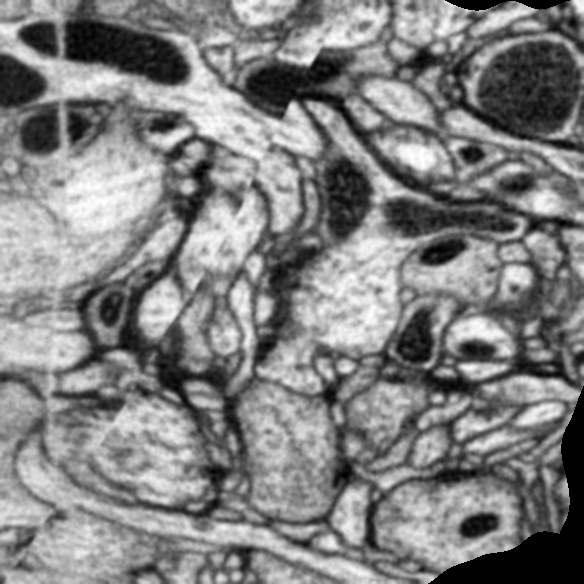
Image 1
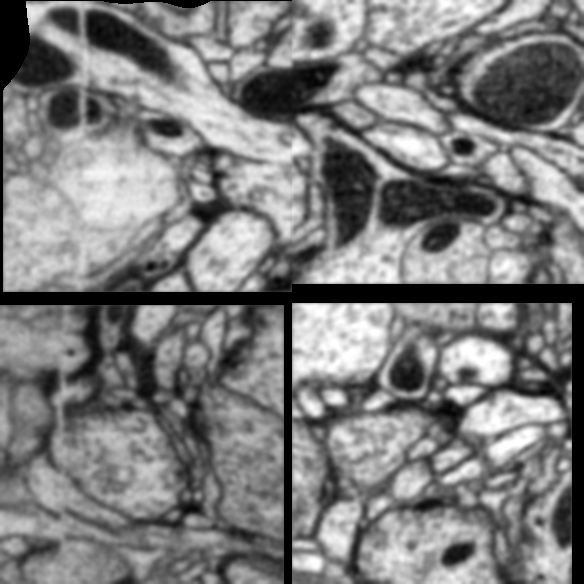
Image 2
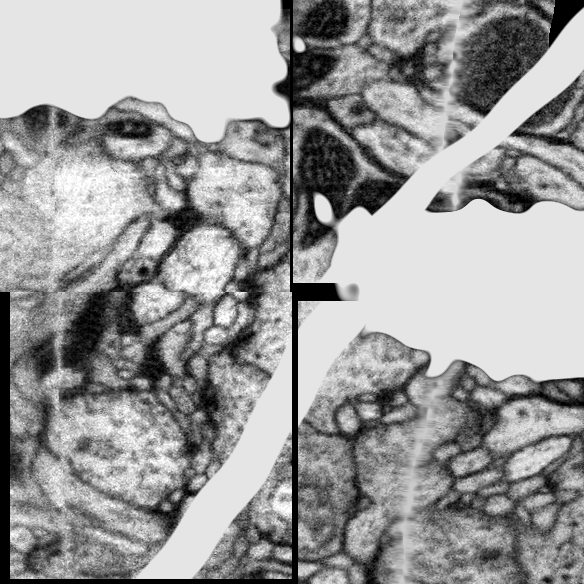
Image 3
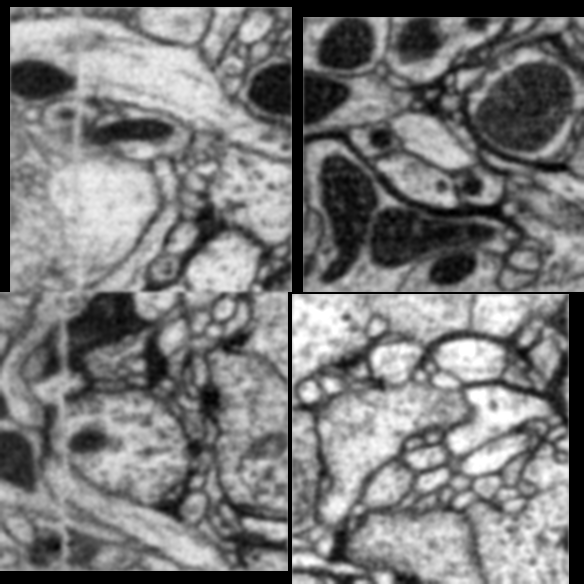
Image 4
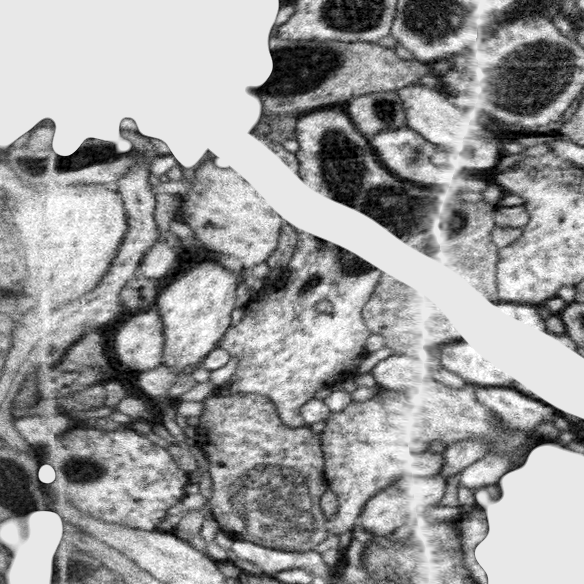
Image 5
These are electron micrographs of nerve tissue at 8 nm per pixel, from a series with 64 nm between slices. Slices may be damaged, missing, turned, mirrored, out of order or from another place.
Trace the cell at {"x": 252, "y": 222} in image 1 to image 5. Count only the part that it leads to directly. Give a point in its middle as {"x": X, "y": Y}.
{"x": 199, "y": 307}

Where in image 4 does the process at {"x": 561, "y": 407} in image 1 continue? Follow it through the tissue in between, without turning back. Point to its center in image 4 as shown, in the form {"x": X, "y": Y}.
{"x": 494, "y": 457}

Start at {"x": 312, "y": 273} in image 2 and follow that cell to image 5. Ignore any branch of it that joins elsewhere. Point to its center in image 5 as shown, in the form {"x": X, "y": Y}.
{"x": 289, "y": 349}

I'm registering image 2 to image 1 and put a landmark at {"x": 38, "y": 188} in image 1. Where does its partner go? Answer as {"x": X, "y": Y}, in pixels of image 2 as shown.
{"x": 56, "y": 167}

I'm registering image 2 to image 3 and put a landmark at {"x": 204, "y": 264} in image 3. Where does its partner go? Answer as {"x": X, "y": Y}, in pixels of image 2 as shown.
{"x": 228, "y": 255}

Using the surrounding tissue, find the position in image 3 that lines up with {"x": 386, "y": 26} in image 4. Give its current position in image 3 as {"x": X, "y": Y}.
{"x": 367, "y": 0}

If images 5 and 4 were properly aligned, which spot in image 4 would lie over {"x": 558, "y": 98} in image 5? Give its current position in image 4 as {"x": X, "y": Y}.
{"x": 554, "y": 128}

